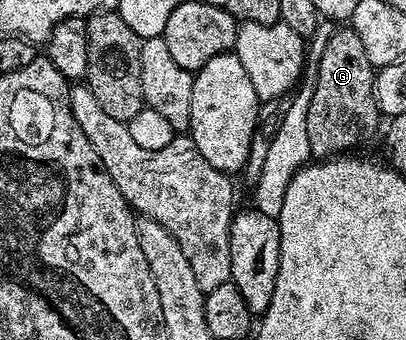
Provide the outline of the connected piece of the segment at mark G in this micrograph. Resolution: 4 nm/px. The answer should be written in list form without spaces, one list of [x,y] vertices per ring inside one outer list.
[[[340,27],[324,41],[314,74],[314,93],[306,116],[307,138],[313,158],[327,159],[352,151],[356,144],[382,121],[376,107],[376,73],[366,59],[362,39],[350,27]]]

